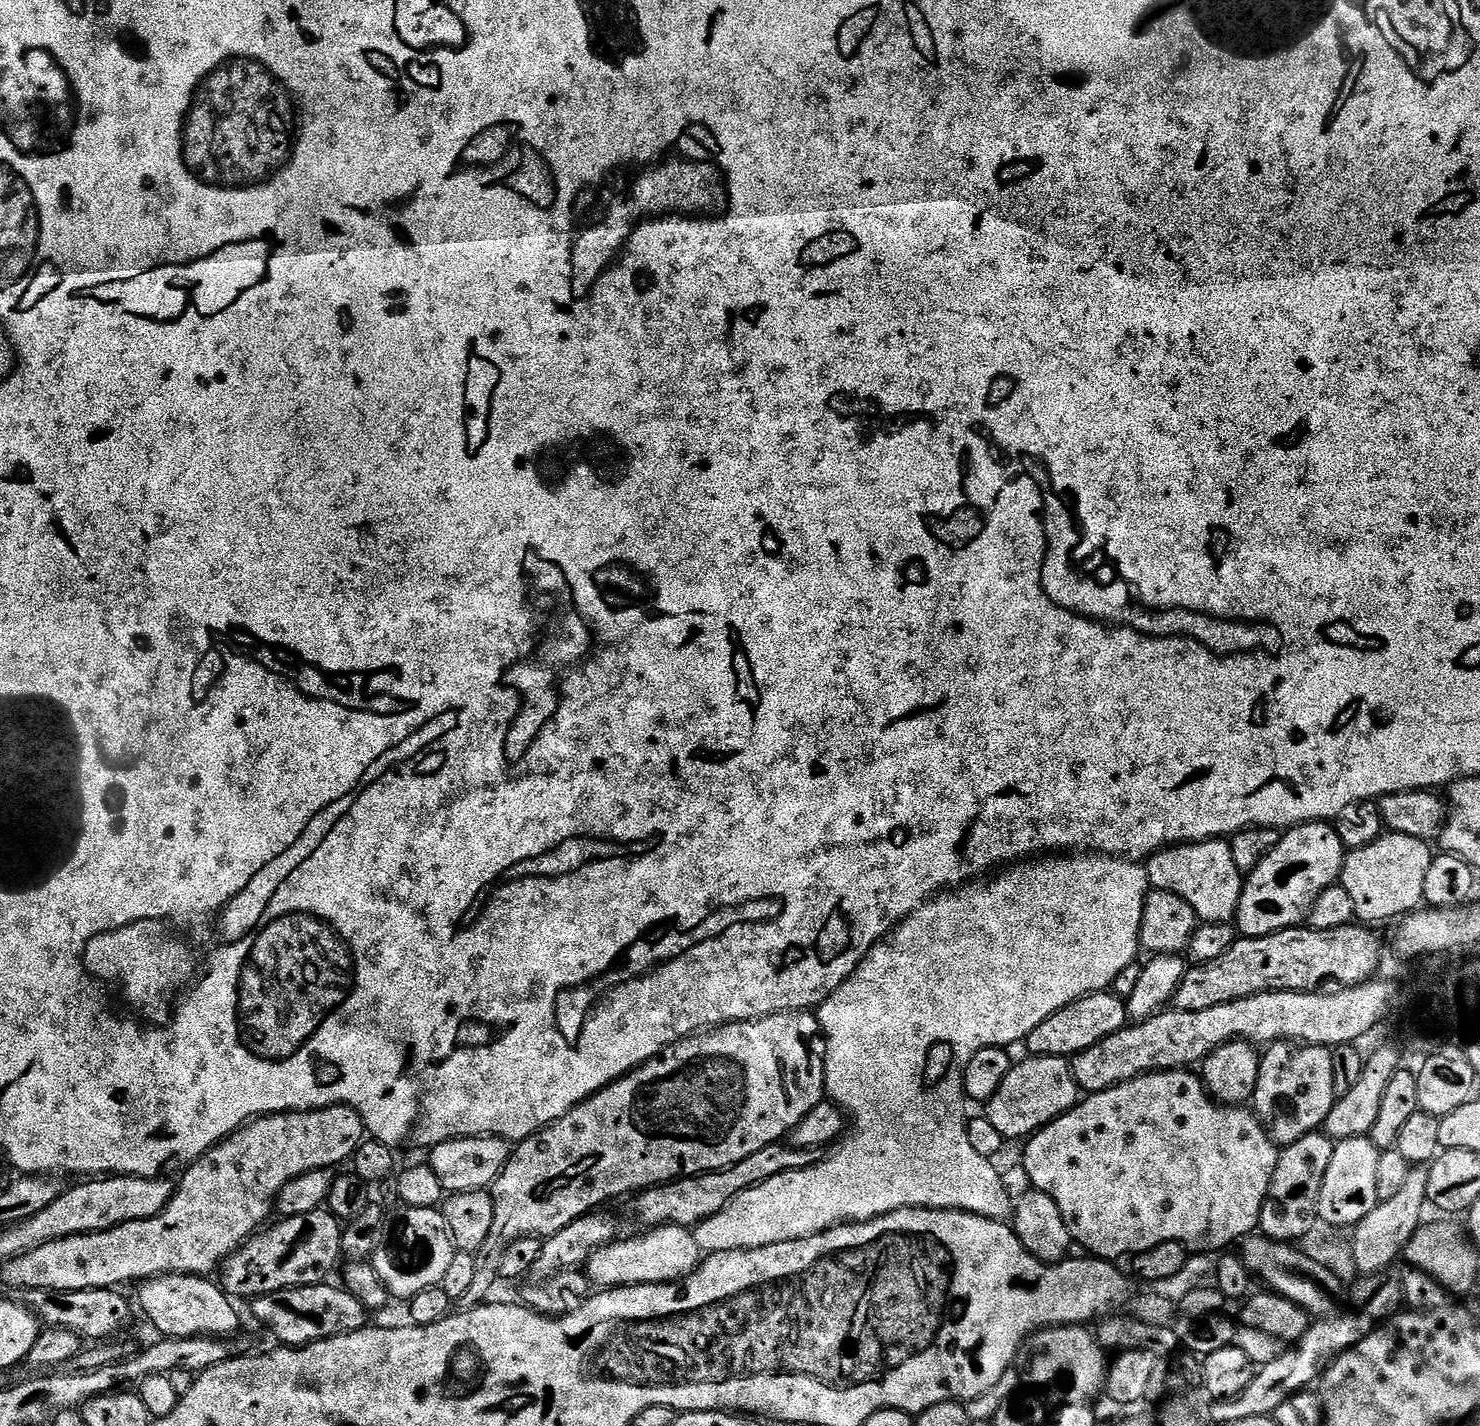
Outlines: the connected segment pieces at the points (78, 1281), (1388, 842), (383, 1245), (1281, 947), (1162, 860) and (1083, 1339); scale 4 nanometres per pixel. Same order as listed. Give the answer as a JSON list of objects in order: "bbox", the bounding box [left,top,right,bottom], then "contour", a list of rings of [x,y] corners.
[{"bbox":[3,1104,366,1290],"contour":[[[344,1104],[315,1108],[312,1112],[276,1112],[273,1116],[257,1116],[227,1140],[215,1144],[206,1154],[183,1169],[180,1184],[175,1185],[170,1202],[154,1218],[119,1224],[105,1232],[89,1236],[71,1236],[46,1242],[36,1250],[16,1256],[3,1265],[4,1280],[15,1290],[45,1288],[46,1290],[119,1289],[131,1280],[143,1282],[150,1276],[208,1276],[215,1273],[228,1257],[234,1255],[244,1241],[256,1235],[269,1223],[276,1196],[294,1178],[319,1168],[335,1169],[336,1164],[351,1161],[356,1147],[366,1138],[366,1129],[359,1114]]]},{"bbox":[1338,831,1434,921],"contour":[[[1385,831],[1376,840],[1361,848],[1351,849],[1345,855],[1338,882],[1344,887],[1346,894],[1350,894],[1356,916],[1364,919],[1361,921],[1395,921],[1421,907],[1426,886],[1426,870],[1430,870],[1434,855],[1434,849],[1430,845],[1432,844],[1427,839]]]},{"bbox":[370,1206,456,1302],"contour":[[[396,1206],[392,1213],[384,1216],[380,1241],[372,1251],[370,1263],[389,1297],[396,1299],[397,1296],[401,1302],[407,1302],[414,1298],[414,1294],[422,1294],[422,1290],[440,1287],[456,1251],[439,1207]]]},{"bbox":[1174,923,1380,1012],"contour":[[[1355,923],[1334,930],[1297,926],[1265,936],[1241,935],[1225,952],[1193,963],[1185,971],[1174,995],[1175,1007],[1193,1012],[1272,989],[1307,992],[1327,985],[1327,980],[1336,980],[1332,982],[1340,986],[1365,981],[1380,964],[1380,940],[1368,929],[1371,927],[1356,927]]]},{"bbox":[1146,839,1244,921],"contour":[[[1227,839],[1197,840],[1161,848],[1147,857],[1146,871],[1153,889],[1169,891],[1184,899],[1201,921],[1231,921],[1235,917],[1244,876],[1238,866],[1234,866],[1232,845]]]},{"bbox":[1014,1324,1109,1404],"contour":[[[1065,1324],[1063,1326],[1042,1328],[1038,1332],[1033,1332],[1032,1335],[1025,1340],[1024,1344],[1020,1348],[1020,1353],[1016,1356],[1014,1368],[1015,1371],[1019,1372],[1021,1381],[1023,1381],[1025,1385],[1031,1386],[1033,1389],[1041,1390],[1040,1388],[1045,1388],[1046,1391],[1053,1392],[1053,1394],[1060,1399],[1060,1402],[1063,1402],[1064,1404],[1092,1404],[1093,1402],[1096,1402],[1096,1399],[1098,1399],[1099,1396],[1102,1396],[1102,1393],[1104,1392],[1104,1383],[1108,1377],[1109,1361],[1107,1359],[1104,1360],[1104,1357],[1106,1357],[1106,1352],[1103,1348],[1101,1348],[1095,1335],[1093,1335],[1091,1331],[1087,1332],[1088,1330],[1089,1329],[1084,1326]]]}]

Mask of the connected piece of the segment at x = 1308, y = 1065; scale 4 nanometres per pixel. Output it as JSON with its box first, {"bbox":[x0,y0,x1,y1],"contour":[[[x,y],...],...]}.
{"bbox":[1250,1042,1338,1146],"contour":[[[1273,1042],[1267,1045],[1260,1057],[1260,1069],[1256,1078],[1256,1088],[1250,1097],[1251,1107],[1268,1130],[1268,1135],[1283,1146],[1294,1142],[1299,1136],[1319,1129],[1330,1114],[1338,1099],[1338,1089],[1334,1082],[1332,1053],[1327,1047],[1307,1042]]]}

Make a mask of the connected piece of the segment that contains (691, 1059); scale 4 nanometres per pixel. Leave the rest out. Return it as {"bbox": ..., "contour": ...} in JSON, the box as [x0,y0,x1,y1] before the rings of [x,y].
{"bbox":[458,1010,825,1309],"contour":[[[793,1010],[790,1012],[775,1012],[763,1016],[761,1020],[735,1020],[733,1024],[722,1024],[715,1028],[701,1030],[683,1040],[676,1040],[666,1046],[654,1058],[627,1072],[620,1080],[605,1086],[601,1092],[596,1092],[588,1100],[574,1106],[562,1118],[543,1128],[541,1132],[534,1133],[530,1138],[519,1141],[513,1147],[512,1155],[508,1157],[506,1166],[500,1172],[496,1183],[492,1185],[492,1201],[494,1202],[494,1223],[490,1225],[490,1235],[486,1242],[474,1253],[475,1277],[472,1279],[470,1291],[458,1301],[461,1309],[477,1308],[489,1299],[488,1291],[492,1283],[498,1280],[497,1272],[503,1252],[510,1246],[512,1240],[521,1236],[547,1238],[558,1234],[565,1226],[570,1226],[579,1216],[587,1212],[595,1212],[607,1202],[611,1196],[624,1196],[627,1192],[639,1194],[646,1188],[655,1188],[657,1184],[667,1184],[669,1180],[678,1180],[686,1176],[699,1176],[701,1172],[717,1172],[728,1168],[731,1164],[742,1162],[742,1158],[750,1158],[750,1154],[762,1150],[762,1146],[783,1141],[791,1133],[792,1128],[810,1114],[810,1110],[825,1099],[824,1091],[824,1057],[819,1051],[812,1049],[812,1043],[817,1043],[821,1035],[819,1019],[811,1011]]]}

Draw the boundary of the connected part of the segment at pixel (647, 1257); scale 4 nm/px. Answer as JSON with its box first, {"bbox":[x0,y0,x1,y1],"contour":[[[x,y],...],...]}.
{"bbox":[586,1224,702,1290],"contour":[[[659,1224],[656,1228],[649,1228],[639,1234],[641,1236],[632,1236],[629,1240],[613,1239],[609,1243],[600,1245],[588,1257],[586,1275],[597,1289],[607,1290],[629,1284],[668,1284],[687,1276],[702,1259],[701,1241],[694,1235],[691,1227],[682,1224]]]}

